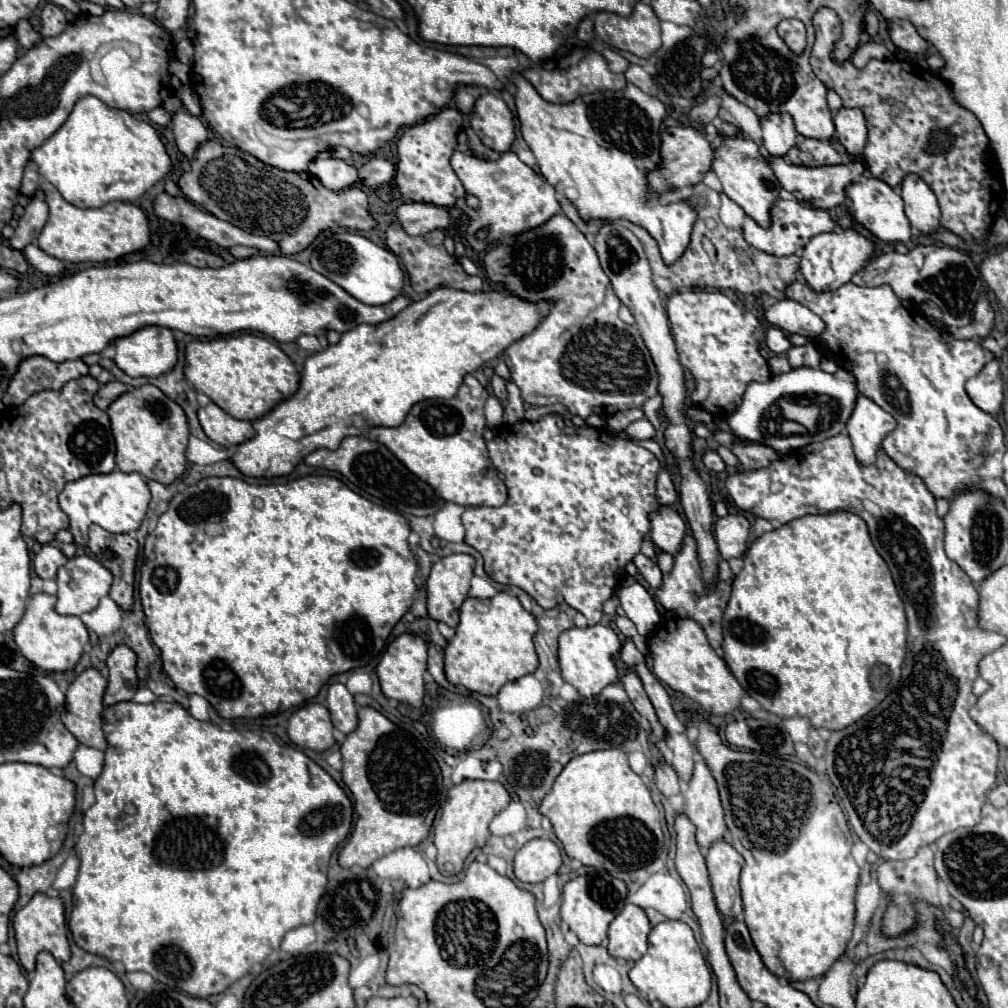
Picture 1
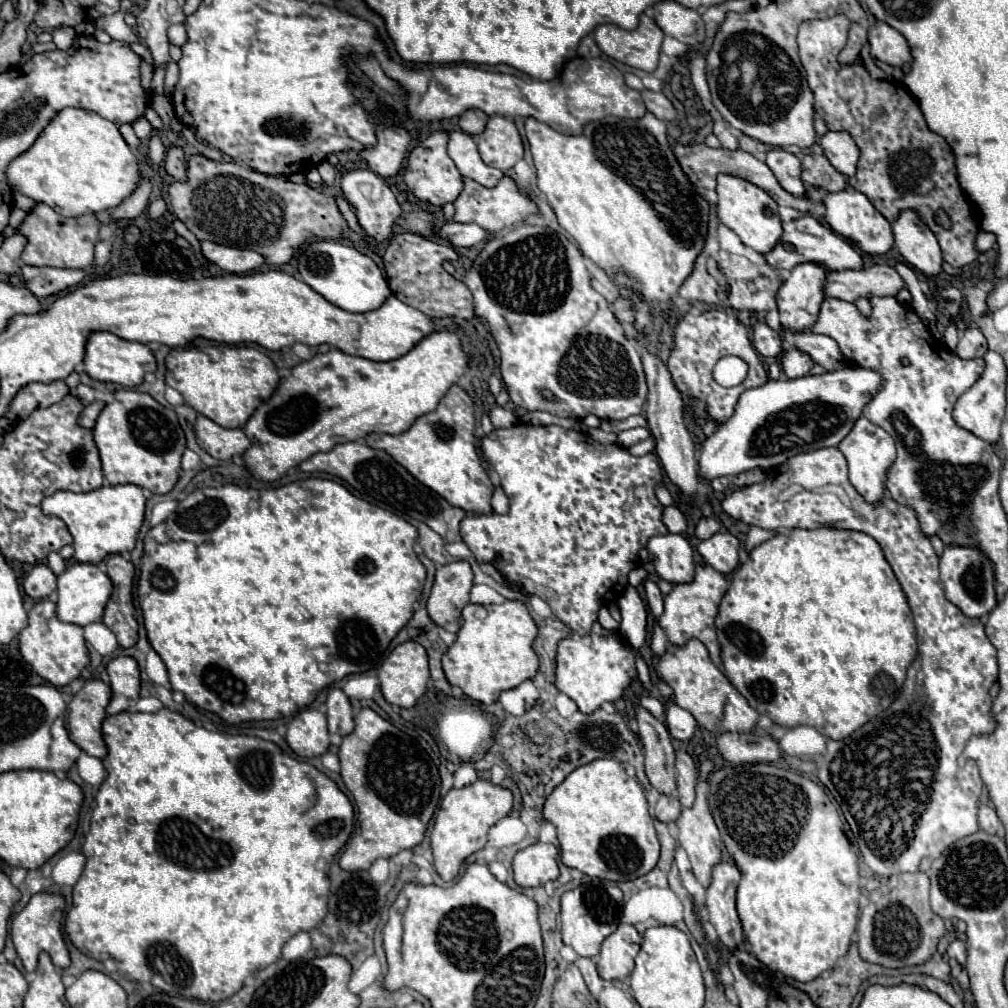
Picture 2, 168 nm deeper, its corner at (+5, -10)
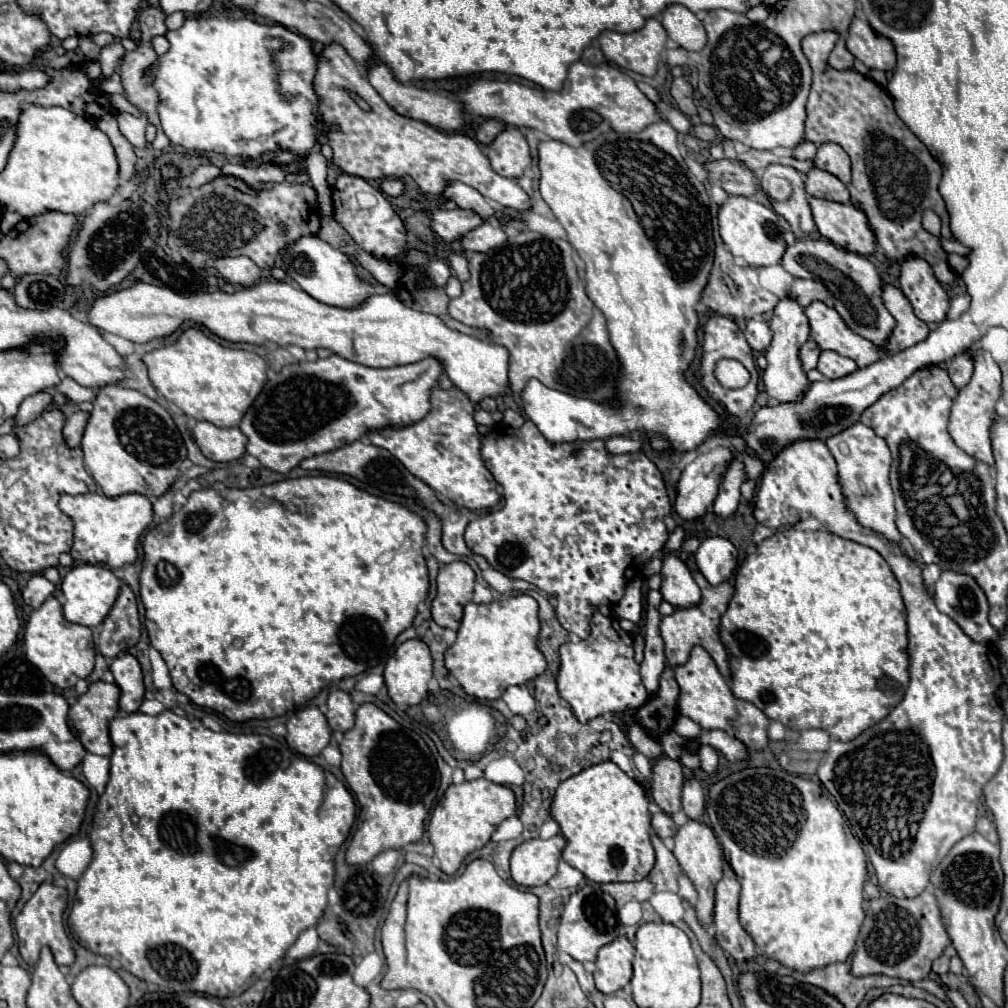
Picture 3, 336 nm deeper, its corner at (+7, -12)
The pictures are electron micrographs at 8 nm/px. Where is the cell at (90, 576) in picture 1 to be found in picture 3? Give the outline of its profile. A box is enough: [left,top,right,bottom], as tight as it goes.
[62,564,122,626]

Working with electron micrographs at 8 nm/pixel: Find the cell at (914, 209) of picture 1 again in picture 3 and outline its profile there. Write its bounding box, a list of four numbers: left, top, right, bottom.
[900,258,948,324]

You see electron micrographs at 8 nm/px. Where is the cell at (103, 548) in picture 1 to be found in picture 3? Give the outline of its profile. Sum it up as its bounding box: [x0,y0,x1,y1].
[98,584,140,658]

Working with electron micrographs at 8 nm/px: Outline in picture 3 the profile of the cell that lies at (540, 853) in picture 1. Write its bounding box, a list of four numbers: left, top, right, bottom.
[510,834,566,886]

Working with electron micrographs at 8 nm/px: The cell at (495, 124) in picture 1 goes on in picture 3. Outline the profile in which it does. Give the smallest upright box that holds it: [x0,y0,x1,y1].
[486,128,532,178]

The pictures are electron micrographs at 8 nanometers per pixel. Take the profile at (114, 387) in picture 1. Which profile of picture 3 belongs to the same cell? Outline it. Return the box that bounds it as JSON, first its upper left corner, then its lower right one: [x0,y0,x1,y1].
[64,410,88,448]

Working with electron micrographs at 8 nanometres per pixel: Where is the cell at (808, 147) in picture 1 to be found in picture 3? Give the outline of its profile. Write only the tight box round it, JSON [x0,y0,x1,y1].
[806,170,850,204]

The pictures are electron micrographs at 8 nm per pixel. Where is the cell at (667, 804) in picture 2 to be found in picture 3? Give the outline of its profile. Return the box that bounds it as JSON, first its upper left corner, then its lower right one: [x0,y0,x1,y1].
[652,812,678,840]

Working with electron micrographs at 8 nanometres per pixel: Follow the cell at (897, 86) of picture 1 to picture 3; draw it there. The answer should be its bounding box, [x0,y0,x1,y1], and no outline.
[802,32,956,286]

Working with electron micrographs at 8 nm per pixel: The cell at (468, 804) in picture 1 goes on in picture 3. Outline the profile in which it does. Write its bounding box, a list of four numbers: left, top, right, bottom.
[428,778,516,874]

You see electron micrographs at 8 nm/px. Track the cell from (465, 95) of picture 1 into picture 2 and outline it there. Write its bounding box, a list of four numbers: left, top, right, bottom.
[460,110,488,134]

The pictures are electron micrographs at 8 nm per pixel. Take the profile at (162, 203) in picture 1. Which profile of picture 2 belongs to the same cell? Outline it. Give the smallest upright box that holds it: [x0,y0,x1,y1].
[202,240,264,274]

